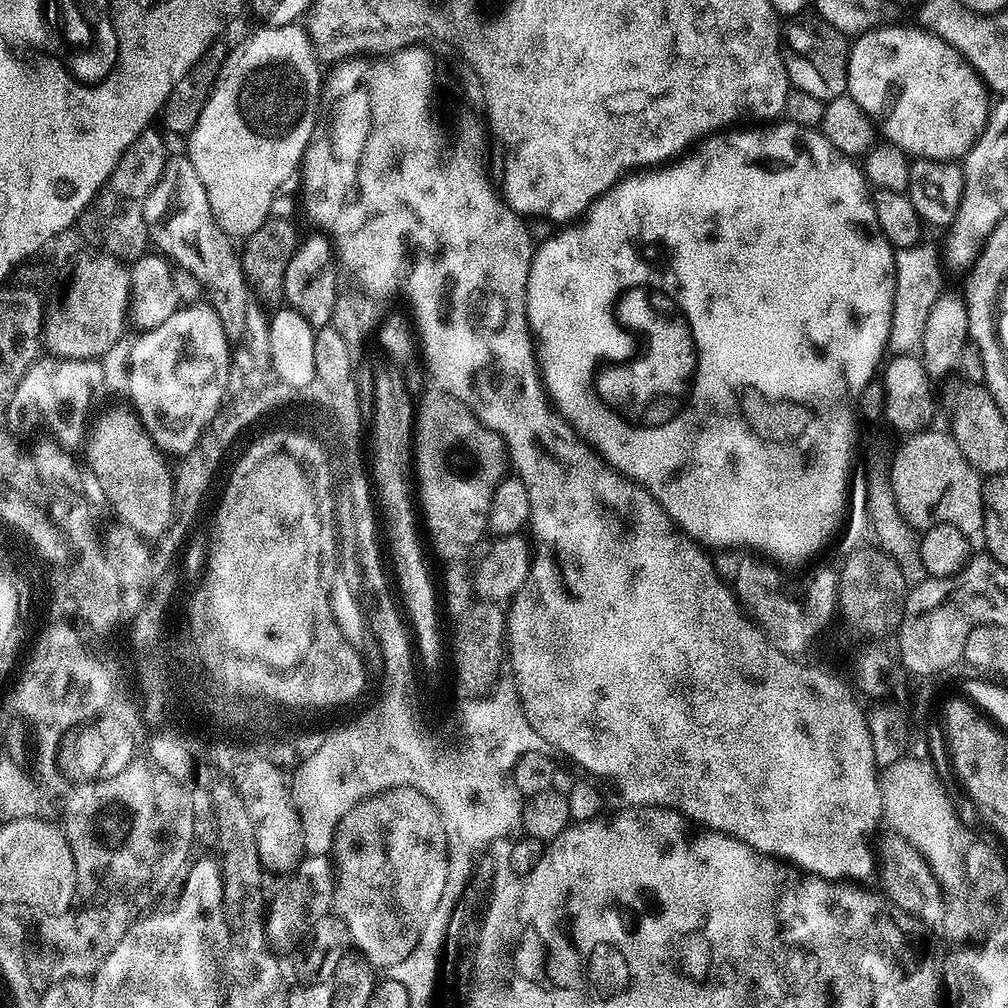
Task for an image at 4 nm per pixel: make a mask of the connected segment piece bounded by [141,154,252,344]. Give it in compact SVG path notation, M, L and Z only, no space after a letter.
M186 154L169 156L158 185L142 201L141 208L151 245L177 267L190 270L206 293L209 304L219 314L228 342L241 343L247 337L251 289L241 268L239 251L233 246L233 239L218 226L210 210L202 178Z

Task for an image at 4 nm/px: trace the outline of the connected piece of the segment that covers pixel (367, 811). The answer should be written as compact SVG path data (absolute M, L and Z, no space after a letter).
M387 788L384 792L378 792L375 796L368 797L361 804L356 804L342 818L340 825L336 827L330 859L334 865L334 879L336 881L332 906L335 915L340 916L342 922L346 922L346 930L350 930L350 938L355 951L359 952L361 956L365 956L373 968L377 970L386 970L390 966L398 966L398 962L410 958L414 946L418 946L418 938L422 938L422 930L426 926L426 922L430 922L430 914L434 914L438 902L442 902L442 890L446 887L446 874L448 873L446 830L439 818L439 812L435 809L430 798L426 798L426 794L419 788Z

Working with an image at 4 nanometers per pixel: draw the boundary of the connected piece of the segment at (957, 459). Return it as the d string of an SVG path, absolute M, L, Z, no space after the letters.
M925 430L905 435L893 454L892 484L898 510L906 522L917 530L949 524L958 526L958 530L962 530L962 534L969 538L979 537L984 530L984 480L980 473L974 470L974 466L966 462L966 454L958 450L958 442L952 435L947 431L932 431Z

